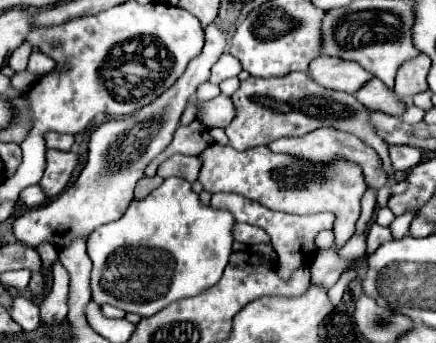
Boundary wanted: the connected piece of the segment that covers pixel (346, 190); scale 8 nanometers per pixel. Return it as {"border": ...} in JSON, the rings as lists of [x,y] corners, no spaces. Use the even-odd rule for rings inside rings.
{"border":[[[212,144],[200,154],[200,158],[202,170],[198,180],[210,194],[234,192],[260,202],[270,210],[280,210],[288,214],[302,216],[302,214],[332,212],[336,216],[334,246],[318,252],[310,264],[312,284],[320,284],[320,288],[332,288],[342,276],[342,272],[352,266],[352,262],[342,258],[338,250],[356,232],[356,220],[360,218],[360,200],[366,192],[366,180],[360,172],[360,166],[344,158],[338,158],[332,164],[312,164],[308,160],[294,158],[290,154],[276,154],[268,146],[256,146],[238,152],[232,146]]]}

